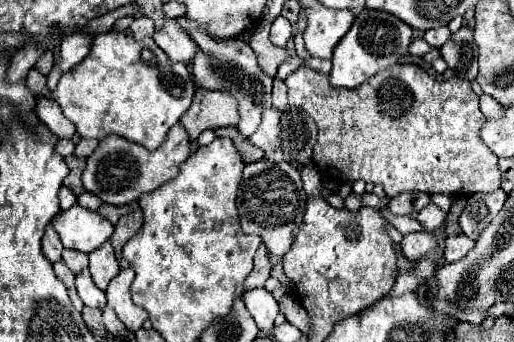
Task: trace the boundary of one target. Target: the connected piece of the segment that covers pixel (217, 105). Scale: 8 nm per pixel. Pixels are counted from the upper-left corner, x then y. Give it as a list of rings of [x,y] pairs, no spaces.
[[[197,91],[193,97],[193,105],[181,117],[181,125],[189,135],[189,141],[195,143],[201,131],[233,127],[239,121],[237,101],[221,91]]]

